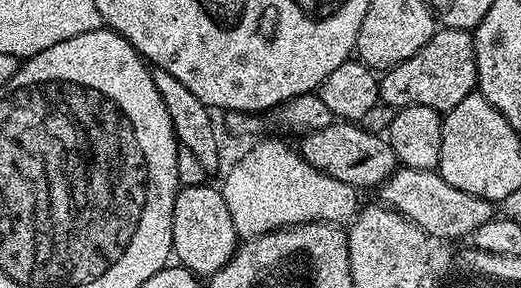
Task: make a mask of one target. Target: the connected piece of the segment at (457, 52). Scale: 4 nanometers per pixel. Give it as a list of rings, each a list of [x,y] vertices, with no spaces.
[[[442,27],[435,30],[428,45],[420,53],[412,53],[408,61],[400,61],[392,69],[381,72],[378,81],[378,97],[390,109],[424,105],[440,113],[450,111],[464,97],[475,94],[478,86],[474,36],[464,27]]]

